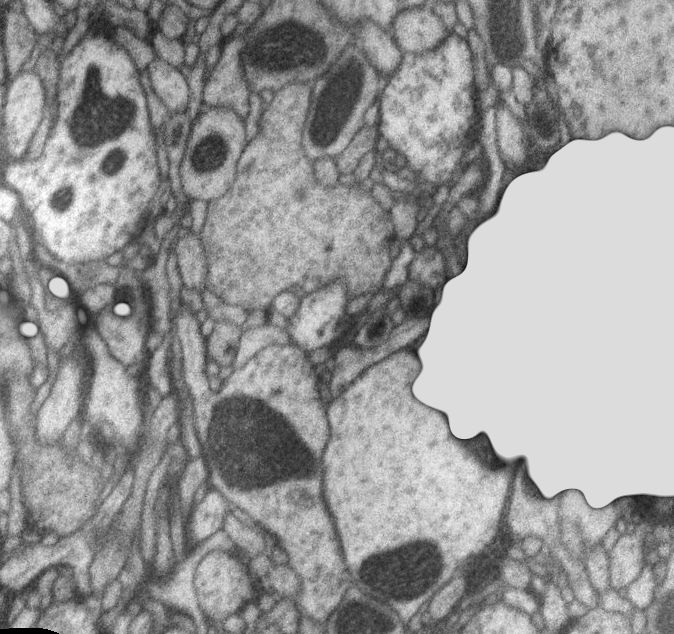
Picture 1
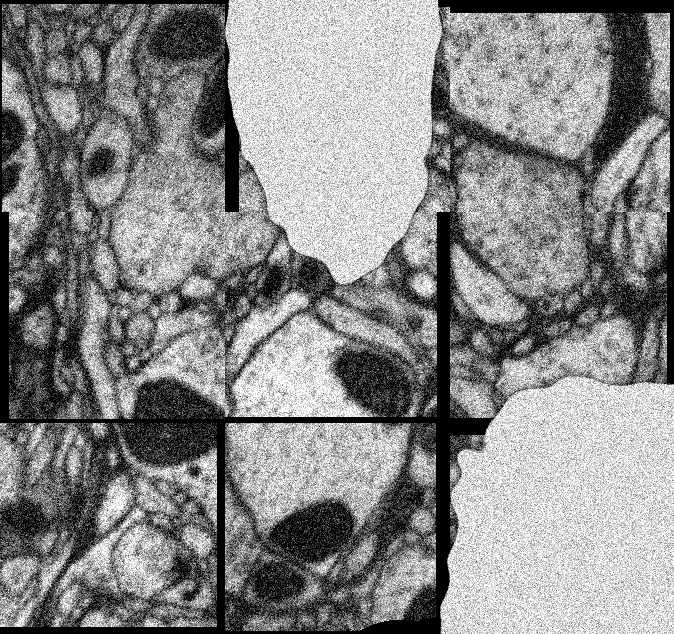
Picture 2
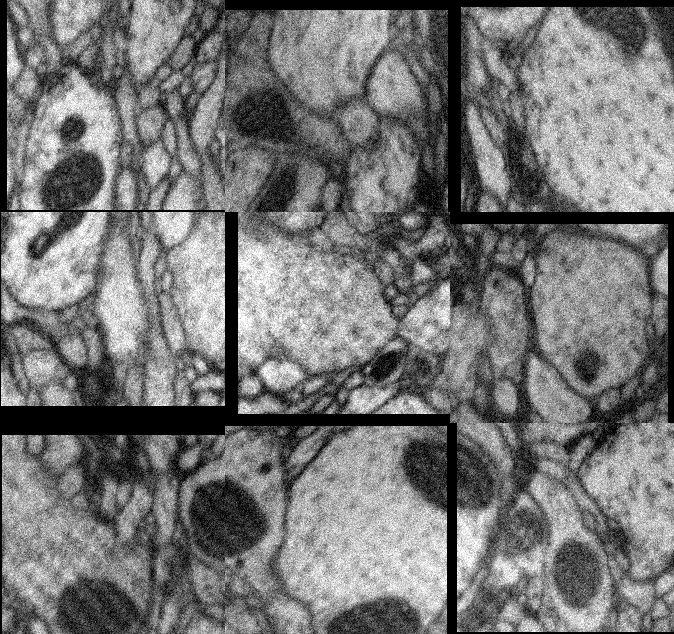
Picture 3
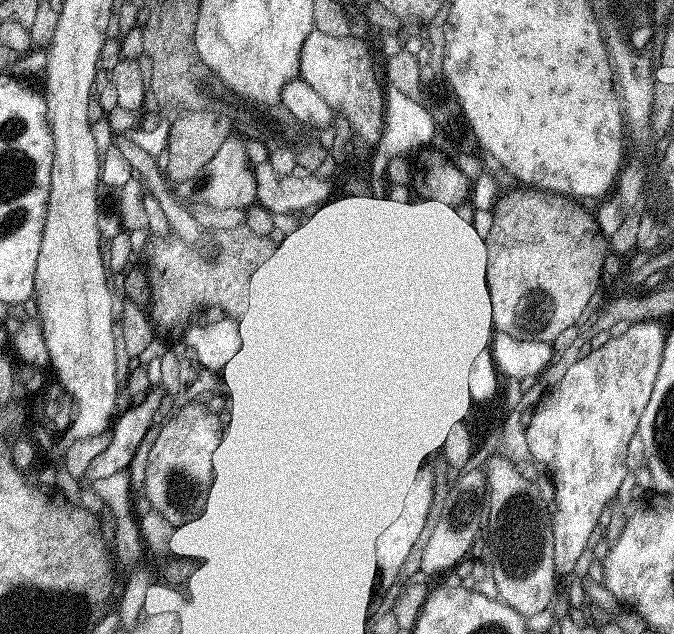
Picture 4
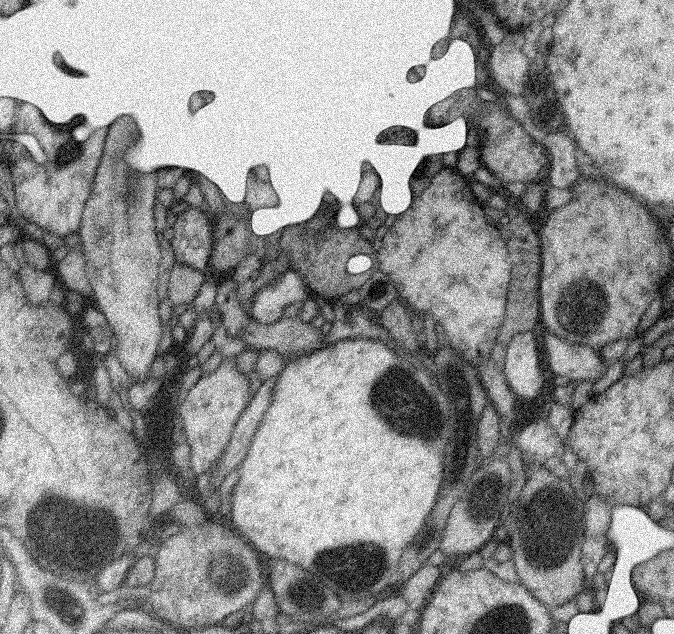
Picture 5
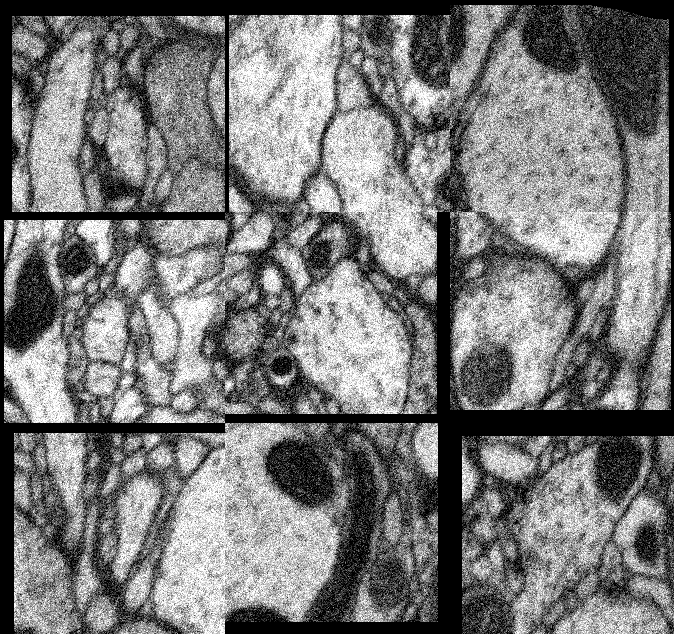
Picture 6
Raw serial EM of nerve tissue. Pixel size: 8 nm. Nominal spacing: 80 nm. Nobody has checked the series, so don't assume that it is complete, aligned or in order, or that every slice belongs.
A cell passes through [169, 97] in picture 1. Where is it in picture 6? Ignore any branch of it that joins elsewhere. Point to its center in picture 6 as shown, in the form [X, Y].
[98, 230]

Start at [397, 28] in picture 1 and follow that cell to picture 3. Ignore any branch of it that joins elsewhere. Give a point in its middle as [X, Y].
[391, 86]

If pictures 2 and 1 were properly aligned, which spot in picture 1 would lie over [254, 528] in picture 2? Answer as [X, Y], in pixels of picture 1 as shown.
[336, 564]

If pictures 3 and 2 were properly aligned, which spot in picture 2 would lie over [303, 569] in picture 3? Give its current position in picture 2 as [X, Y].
[239, 481]

